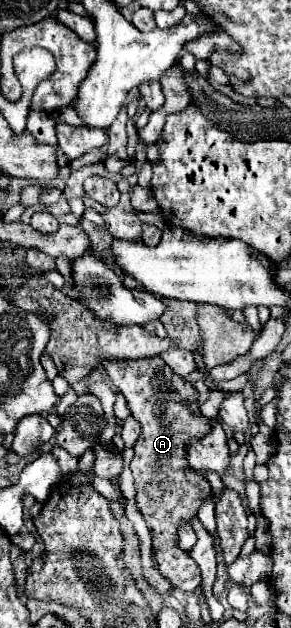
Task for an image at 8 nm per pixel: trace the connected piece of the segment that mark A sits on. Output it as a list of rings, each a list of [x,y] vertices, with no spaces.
[[[160,356],[104,362],[104,370],[126,396],[132,416],[142,424],[142,434],[134,444],[130,470],[136,484],[136,506],[148,522],[158,570],[172,582],[172,586],[182,592],[194,592],[200,586],[200,568],[186,550],[176,546],[176,530],[180,520],[190,522],[198,514],[200,504],[210,498],[212,492],[208,480],[190,470],[186,460],[188,440],[206,436],[212,430],[210,420],[198,412],[198,392],[194,386],[186,384],[184,378],[168,370]]]

